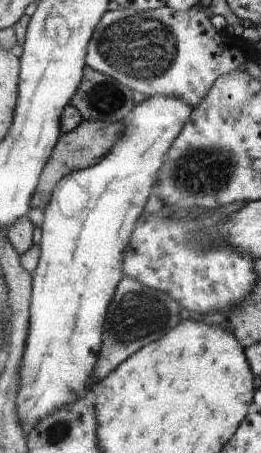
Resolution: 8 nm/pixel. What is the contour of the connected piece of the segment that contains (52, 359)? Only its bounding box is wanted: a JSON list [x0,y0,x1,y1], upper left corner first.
[16,96,193,435]

